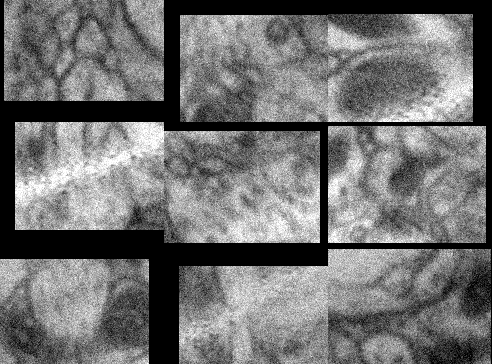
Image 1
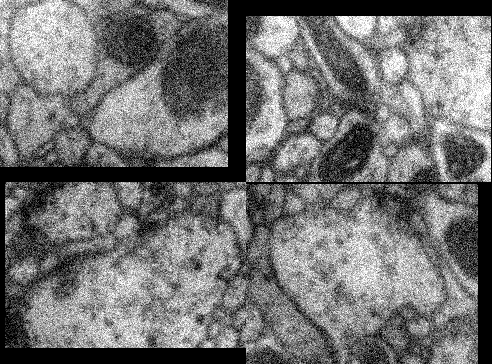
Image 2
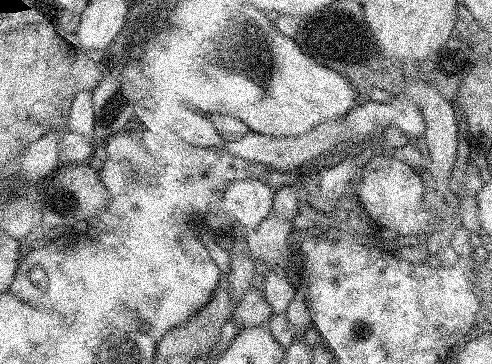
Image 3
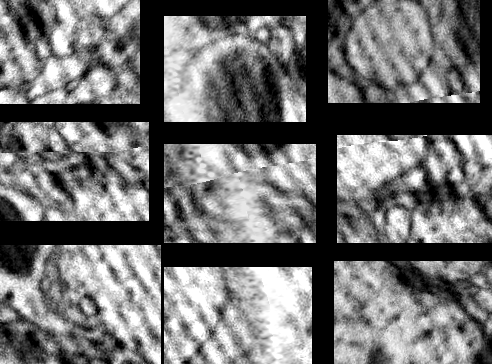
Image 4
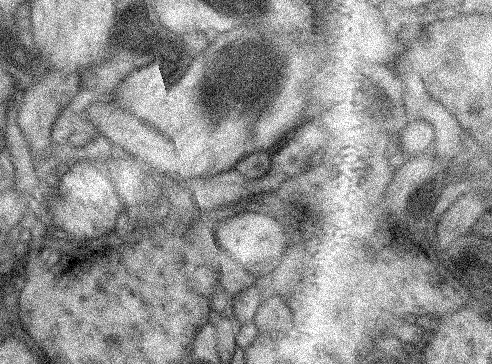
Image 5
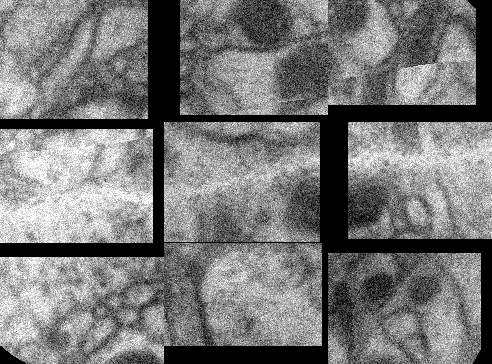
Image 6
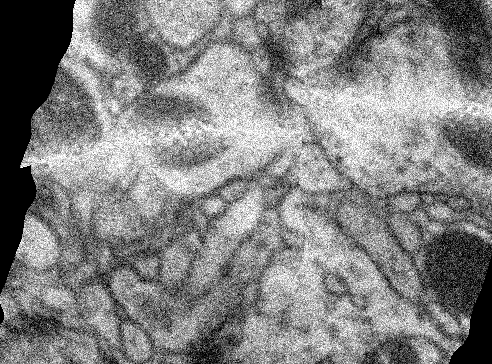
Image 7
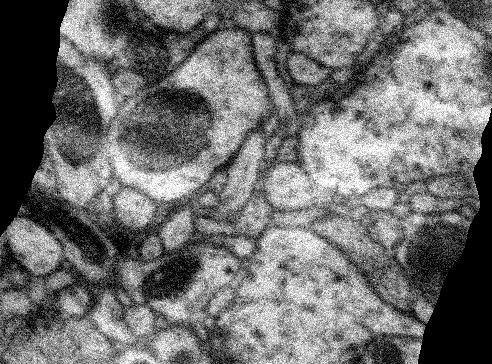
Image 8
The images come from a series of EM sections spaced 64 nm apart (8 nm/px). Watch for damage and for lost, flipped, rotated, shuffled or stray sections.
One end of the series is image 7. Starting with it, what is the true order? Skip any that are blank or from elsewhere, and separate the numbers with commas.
7, 4, 8, 2, 6, 5, 1, 3

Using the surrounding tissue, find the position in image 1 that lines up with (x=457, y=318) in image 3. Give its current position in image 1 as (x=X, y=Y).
(x=192, y=229)

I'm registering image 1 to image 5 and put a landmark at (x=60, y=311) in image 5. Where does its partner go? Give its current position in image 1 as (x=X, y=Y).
(x=213, y=227)

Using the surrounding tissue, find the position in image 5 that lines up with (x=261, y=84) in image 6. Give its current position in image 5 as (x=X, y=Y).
(x=183, y=131)

